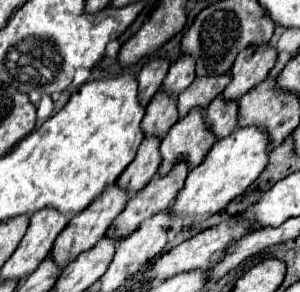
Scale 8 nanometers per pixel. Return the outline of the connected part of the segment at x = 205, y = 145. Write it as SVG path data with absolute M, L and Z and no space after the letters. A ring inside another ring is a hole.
M193 109L187 117L179 119L161 141L163 163L159 173L169 173L177 159L185 159L189 167L197 167L215 143L215 135L205 123L203 109Z

